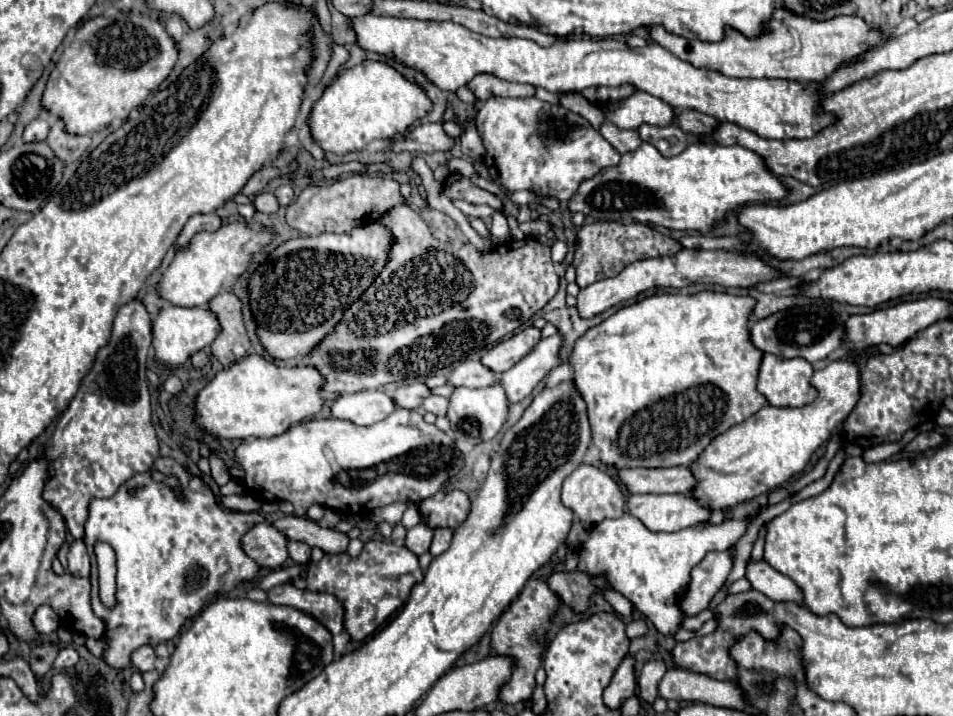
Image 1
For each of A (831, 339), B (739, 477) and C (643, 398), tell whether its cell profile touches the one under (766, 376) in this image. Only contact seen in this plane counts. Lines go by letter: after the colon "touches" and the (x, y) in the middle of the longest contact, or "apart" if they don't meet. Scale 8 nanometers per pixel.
A: touches (789, 358)
B: touches (801, 405)
C: touches (757, 381)

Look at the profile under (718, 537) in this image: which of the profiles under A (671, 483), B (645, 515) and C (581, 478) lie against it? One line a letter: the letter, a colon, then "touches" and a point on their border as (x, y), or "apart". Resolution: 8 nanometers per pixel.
A: apart
B: touches (662, 531)
C: touches (609, 518)

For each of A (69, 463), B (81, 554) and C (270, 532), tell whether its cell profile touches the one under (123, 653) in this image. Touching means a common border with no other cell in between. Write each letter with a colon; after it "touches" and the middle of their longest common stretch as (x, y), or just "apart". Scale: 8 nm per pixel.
A: touches (112, 494)
B: touches (89, 557)
C: touches (244, 549)

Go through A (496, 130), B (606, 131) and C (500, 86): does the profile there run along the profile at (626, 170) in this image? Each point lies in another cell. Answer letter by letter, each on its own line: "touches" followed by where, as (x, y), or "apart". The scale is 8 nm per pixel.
A: touches (595, 175)
B: touches (634, 150)
C: apart

